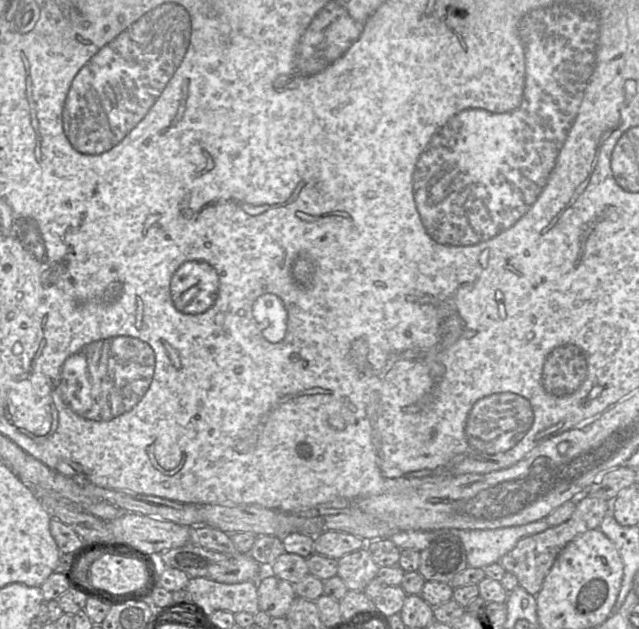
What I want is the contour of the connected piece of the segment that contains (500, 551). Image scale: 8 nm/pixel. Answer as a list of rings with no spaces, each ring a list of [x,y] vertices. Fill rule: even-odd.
[[[545,519],[521,526],[487,530],[451,530],[459,537],[467,558],[468,567],[484,568],[498,561],[523,538],[550,528]]]

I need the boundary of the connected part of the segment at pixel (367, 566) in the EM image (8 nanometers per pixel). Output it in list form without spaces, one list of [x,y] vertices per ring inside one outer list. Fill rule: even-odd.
[[[366,547],[337,560],[337,576],[351,591],[363,591],[377,576],[378,569]]]

